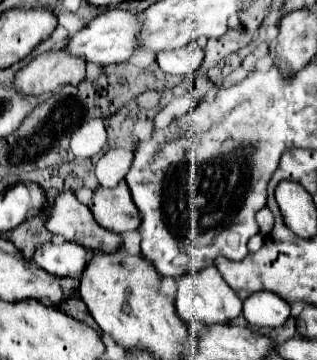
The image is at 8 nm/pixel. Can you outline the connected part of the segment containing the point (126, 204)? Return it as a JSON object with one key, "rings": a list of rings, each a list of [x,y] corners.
{"rings":[[[121,180],[115,188],[99,186],[93,192],[89,210],[93,212],[99,226],[113,232],[137,230],[137,226],[141,224],[139,210],[131,198],[131,192],[125,180]]]}

